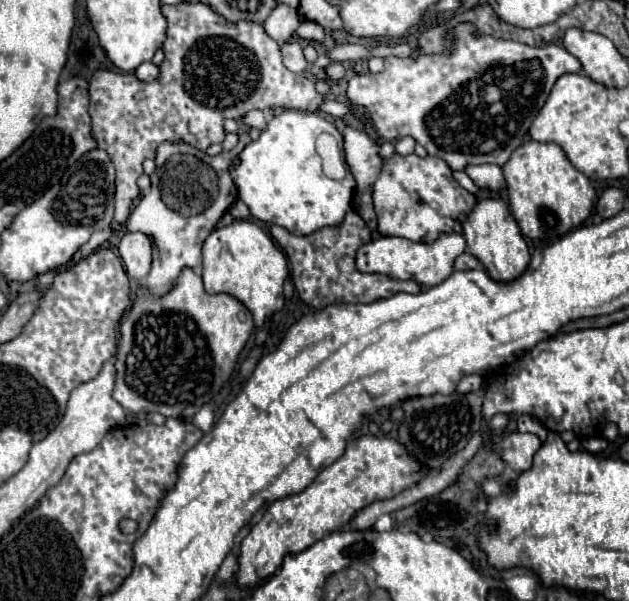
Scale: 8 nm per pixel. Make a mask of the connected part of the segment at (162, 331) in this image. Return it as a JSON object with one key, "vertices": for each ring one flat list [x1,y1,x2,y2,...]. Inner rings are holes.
{"vertices":[[183,268,175,286,163,294,151,294,141,288,133,296,133,304,121,320,121,336,115,352,115,388,113,398,129,412,159,412,163,416,181,416,189,406,203,406,215,398,235,372,239,354,253,334,253,318,249,310,231,294,207,294,203,280,193,268]]}

